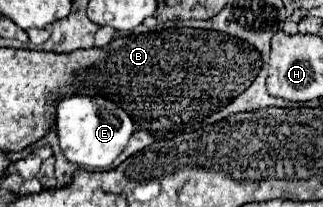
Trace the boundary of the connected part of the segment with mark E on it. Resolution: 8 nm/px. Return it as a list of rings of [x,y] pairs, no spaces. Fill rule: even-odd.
[[[72,95],[62,99],[56,109],[56,127],[58,127],[60,147],[66,159],[98,171],[112,167],[114,159],[126,149],[134,133],[134,123],[124,109],[120,109],[110,99],[90,97],[90,95]]]

